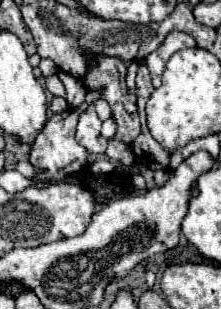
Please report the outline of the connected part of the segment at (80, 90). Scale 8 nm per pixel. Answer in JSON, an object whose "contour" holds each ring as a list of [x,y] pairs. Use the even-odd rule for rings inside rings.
{"contour":[[[58,72],[62,84],[66,86],[66,102],[70,108],[78,108],[82,102],[84,102],[84,96],[86,96],[86,88],[84,84],[74,78],[74,76],[68,76],[66,72]]]}

